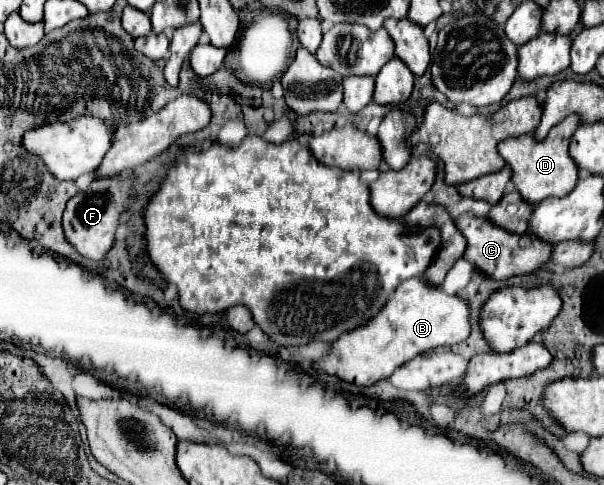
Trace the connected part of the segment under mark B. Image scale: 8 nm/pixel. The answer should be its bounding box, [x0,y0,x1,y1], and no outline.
[315,278,471,386]

